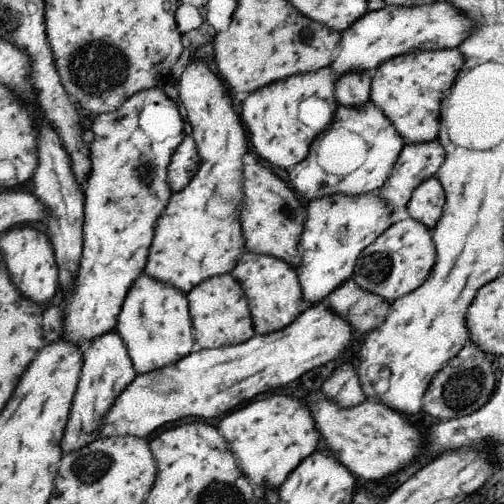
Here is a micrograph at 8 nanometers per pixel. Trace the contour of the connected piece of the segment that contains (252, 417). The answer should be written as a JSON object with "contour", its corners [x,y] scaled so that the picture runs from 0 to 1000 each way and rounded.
{"contour":[[[542,782],[482,802],[482,810],[474,806],[474,813],[462,813],[435,837],[435,857],[454,877],[478,937],[494,944],[494,956],[522,980],[530,972],[550,972],[573,940],[625,897],[637,861],[613,806],[597,790],[565,782]]]}

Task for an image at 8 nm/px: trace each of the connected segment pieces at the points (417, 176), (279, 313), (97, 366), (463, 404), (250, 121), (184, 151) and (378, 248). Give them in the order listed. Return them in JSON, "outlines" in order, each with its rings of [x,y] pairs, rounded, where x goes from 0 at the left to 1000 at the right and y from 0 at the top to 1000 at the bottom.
{"outlines":[[[[855,278],[851,286],[804,286],[776,353],[756,377],[748,377],[748,385],[780,413],[780,421],[808,409],[815,381],[835,361],[863,349],[883,317],[883,306],[887,298],[875,290],[875,278]]],[[[486,496],[470,528],[462,532],[458,548],[466,548],[478,571],[486,575],[510,667],[530,667],[569,651],[573,643],[581,643],[581,635],[589,635],[589,627],[597,627],[597,619],[613,611],[613,599],[605,595],[597,575],[593,544],[581,528],[573,528],[562,516]]],[[[232,659],[204,663],[192,675],[181,675],[177,687],[165,690],[165,730],[161,750],[153,762],[153,782],[145,786],[145,806],[137,817],[137,849],[129,849],[129,873],[121,873],[121,897],[125,905],[165,893],[169,885],[196,873],[196,857],[208,833],[208,821],[224,810],[232,798],[232,786],[256,770],[256,762],[272,750],[272,738],[264,730],[260,706],[252,698],[252,687],[244,671]]],[[[927,679],[915,698],[907,706],[899,706],[879,730],[875,738],[863,742],[863,750],[855,754],[851,770],[843,774],[839,786],[839,806],[843,817],[855,821],[859,829],[883,829],[887,837],[899,833],[903,825],[935,825],[946,813],[954,813],[978,786],[982,770],[986,770],[986,742],[982,734],[974,734],[974,718],[966,714],[966,702],[958,694],[946,690],[942,679]]],[[[637,135],[637,143],[613,143],[597,151],[573,151],[573,159],[554,159],[550,167],[530,167],[518,175],[518,183],[498,183],[494,190],[478,194],[474,202],[474,222],[478,238],[486,242],[486,254],[494,258],[494,286],[510,310],[530,317],[534,325],[550,333],[569,333],[569,329],[589,329],[597,317],[617,298],[617,286],[629,278],[629,258],[613,254],[605,242],[593,238],[597,226],[597,206],[609,202],[609,194],[625,194],[621,202],[649,206],[653,214],[653,234],[665,230],[665,183],[661,183],[661,163],[665,163],[665,143],[661,135]]],[[[367,270],[367,278],[347,298],[339,325],[331,329],[335,373],[343,373],[339,381],[343,385],[359,381],[395,341],[395,333],[399,333],[399,310],[391,302],[391,286],[387,286],[383,270]]],[[[804,433],[788,444],[776,444],[776,452],[764,456],[740,484],[732,484],[732,492],[716,496],[696,556],[704,556],[720,575],[756,587],[768,599],[784,599],[823,579],[831,563],[843,560],[843,548],[863,520],[863,504],[867,496],[855,456],[819,433]]]]}

